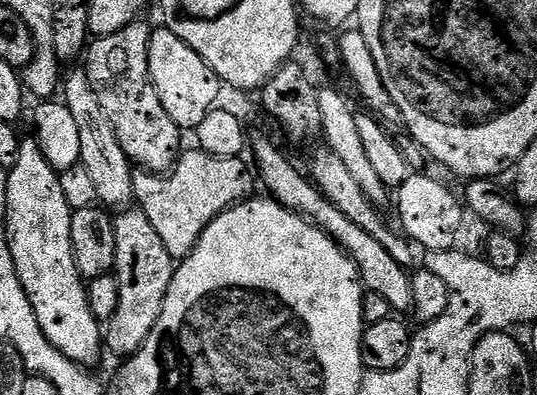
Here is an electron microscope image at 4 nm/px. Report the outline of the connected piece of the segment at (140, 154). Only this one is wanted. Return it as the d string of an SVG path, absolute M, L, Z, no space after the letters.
M140 19L129 23L129 27L121 27L121 31L113 35L94 38L85 53L85 68L93 95L97 95L97 103L101 103L101 111L105 111L109 123L113 123L113 131L117 131L121 151L125 151L132 166L163 175L174 169L181 156L181 130L173 123L169 111L165 111L151 82L147 56L152 26L145 22Z

